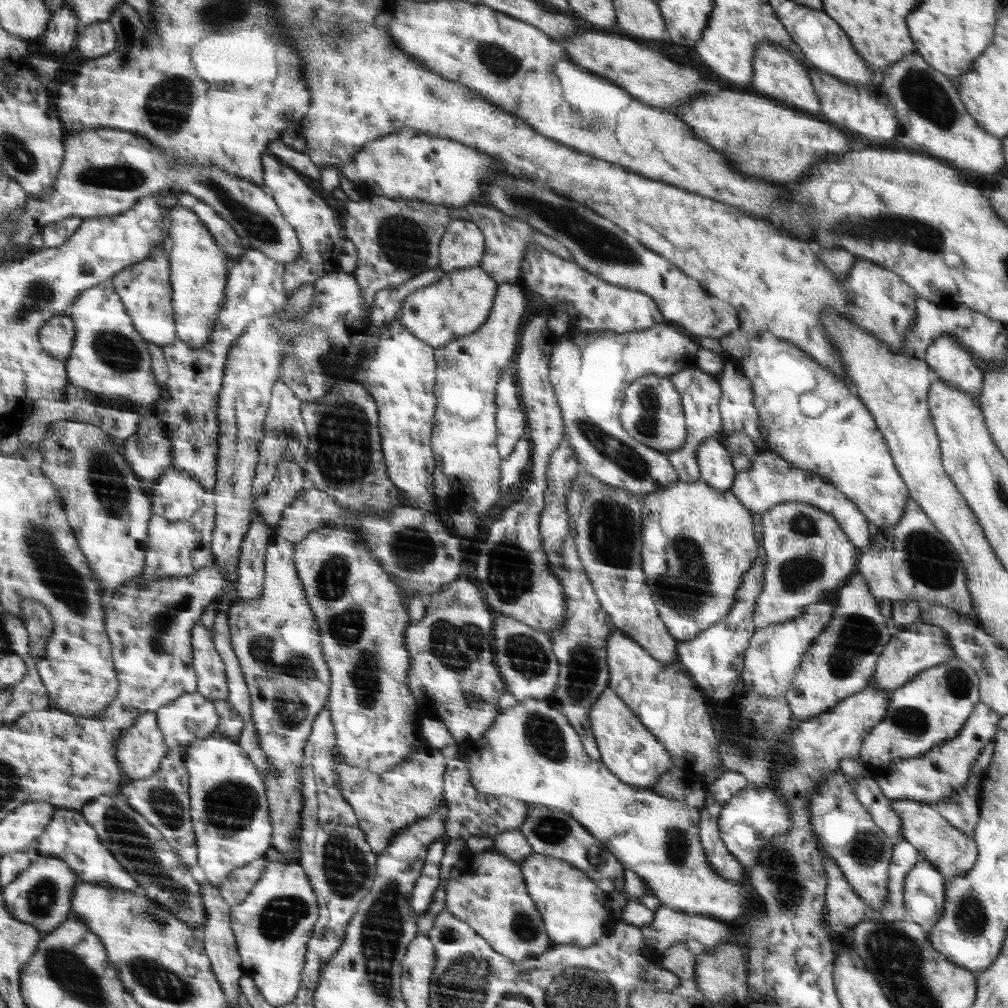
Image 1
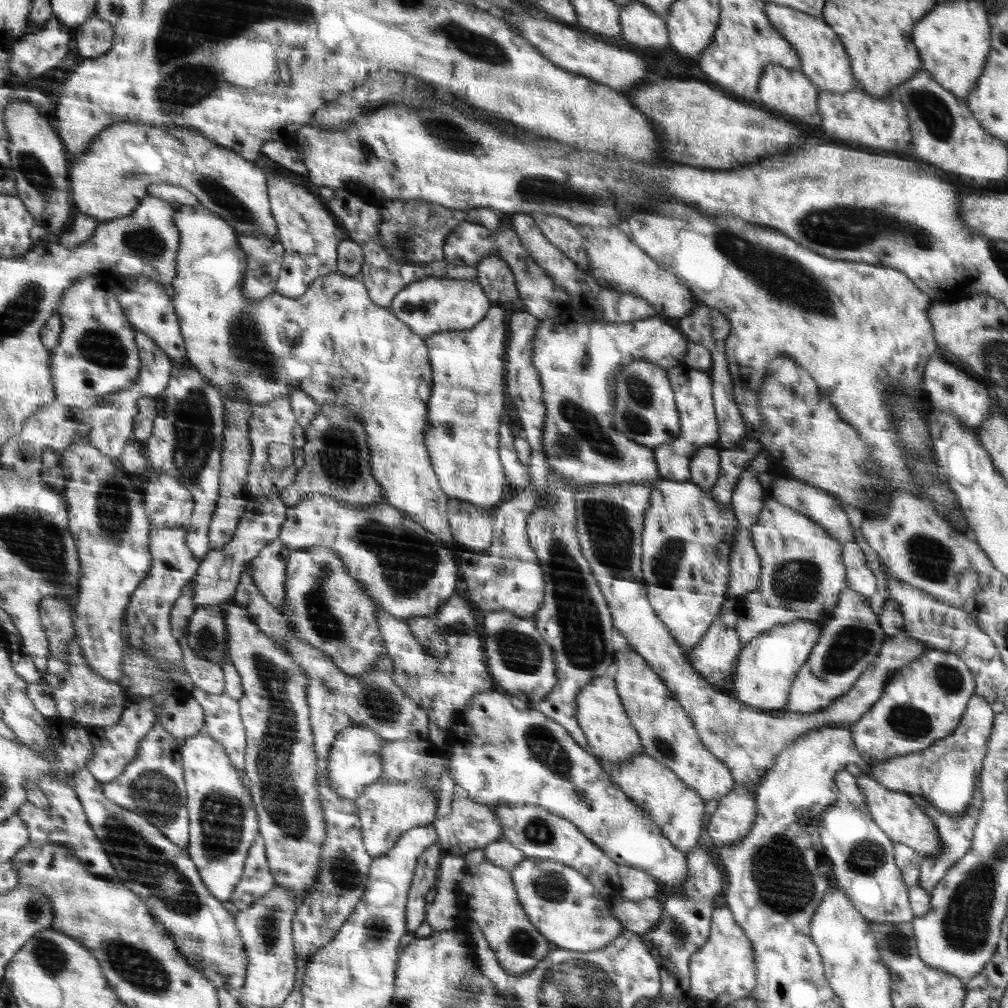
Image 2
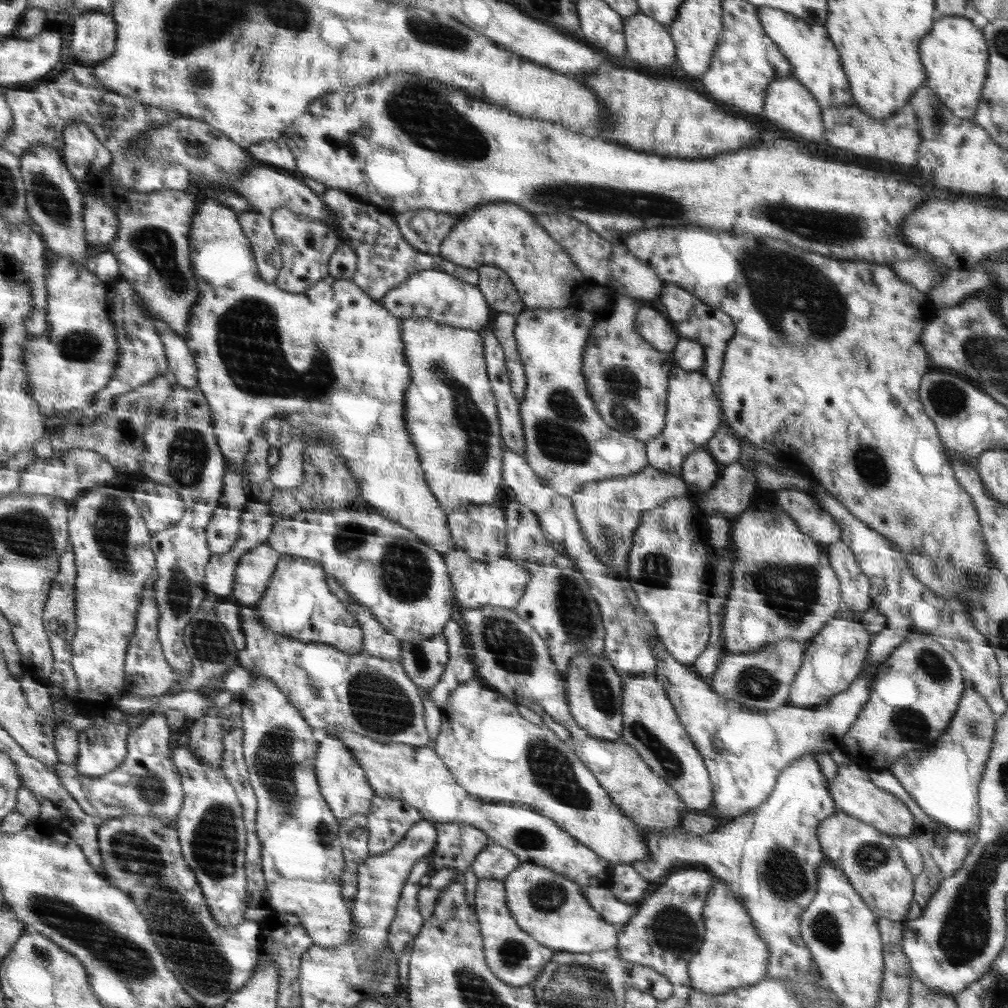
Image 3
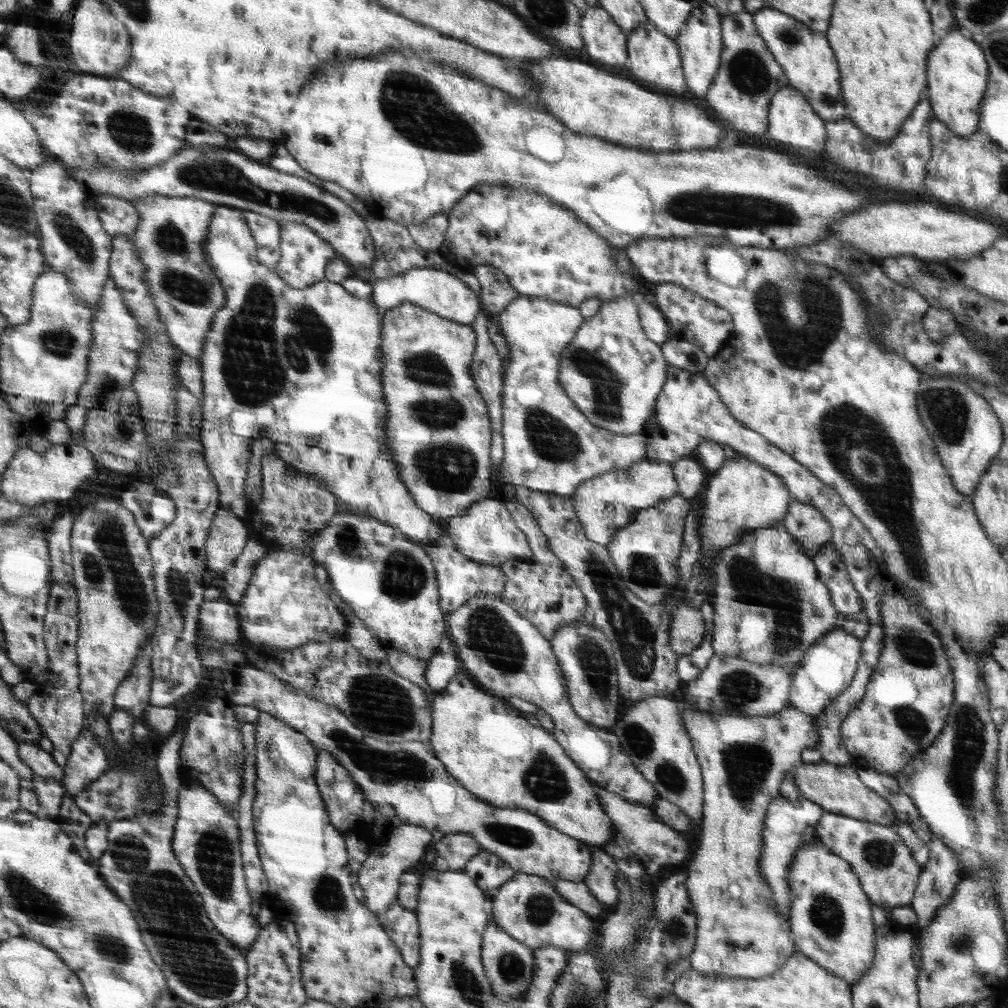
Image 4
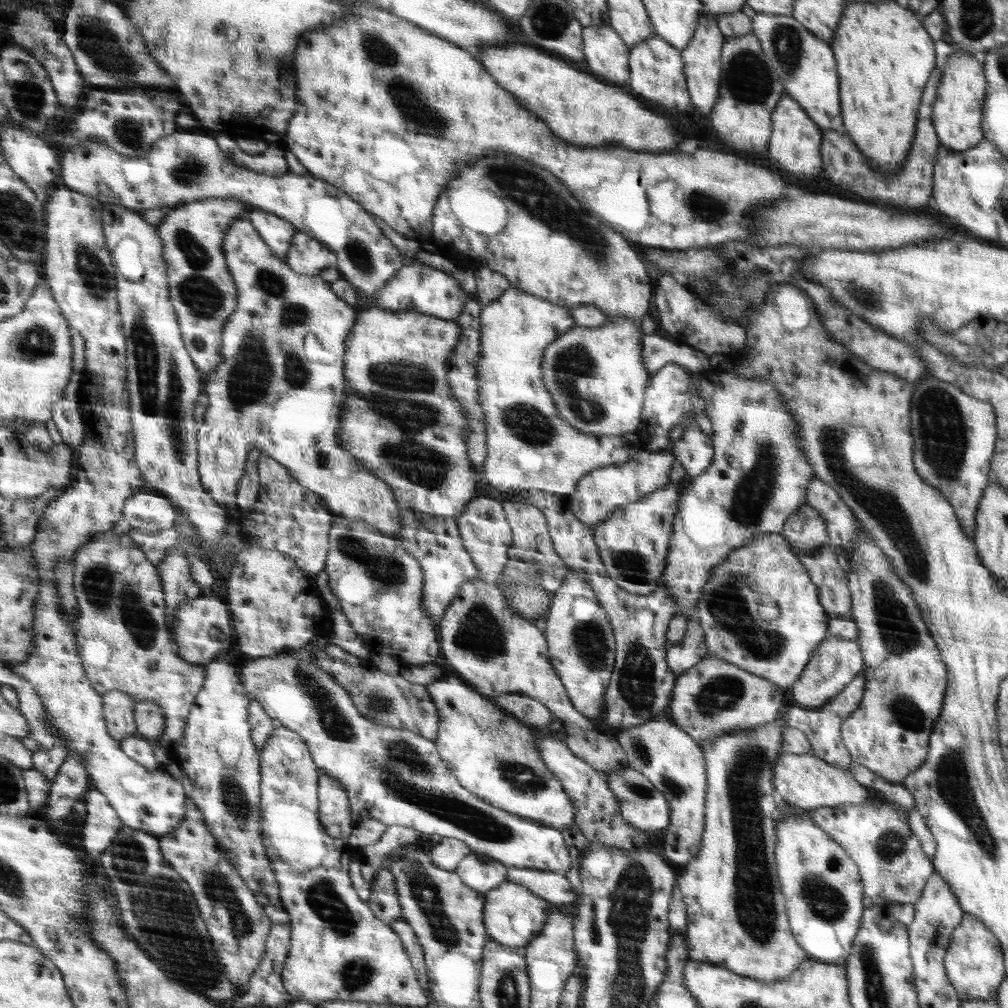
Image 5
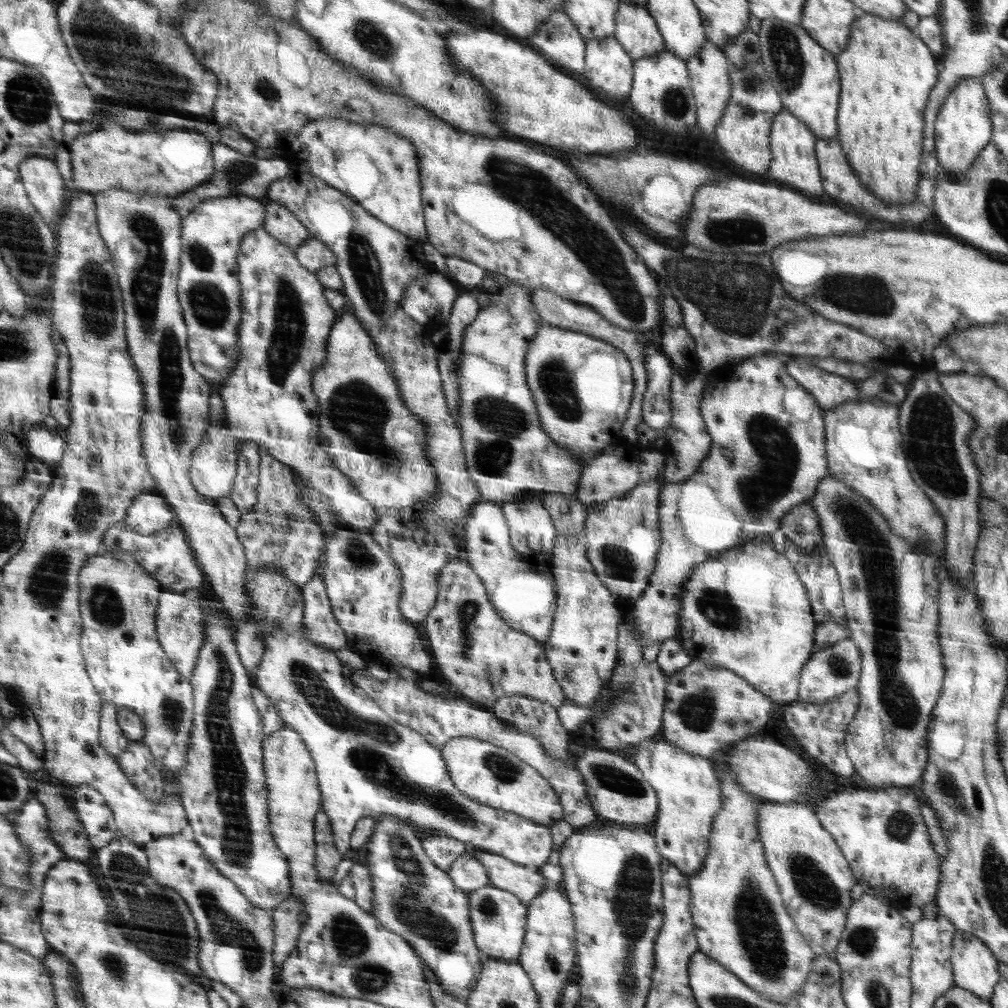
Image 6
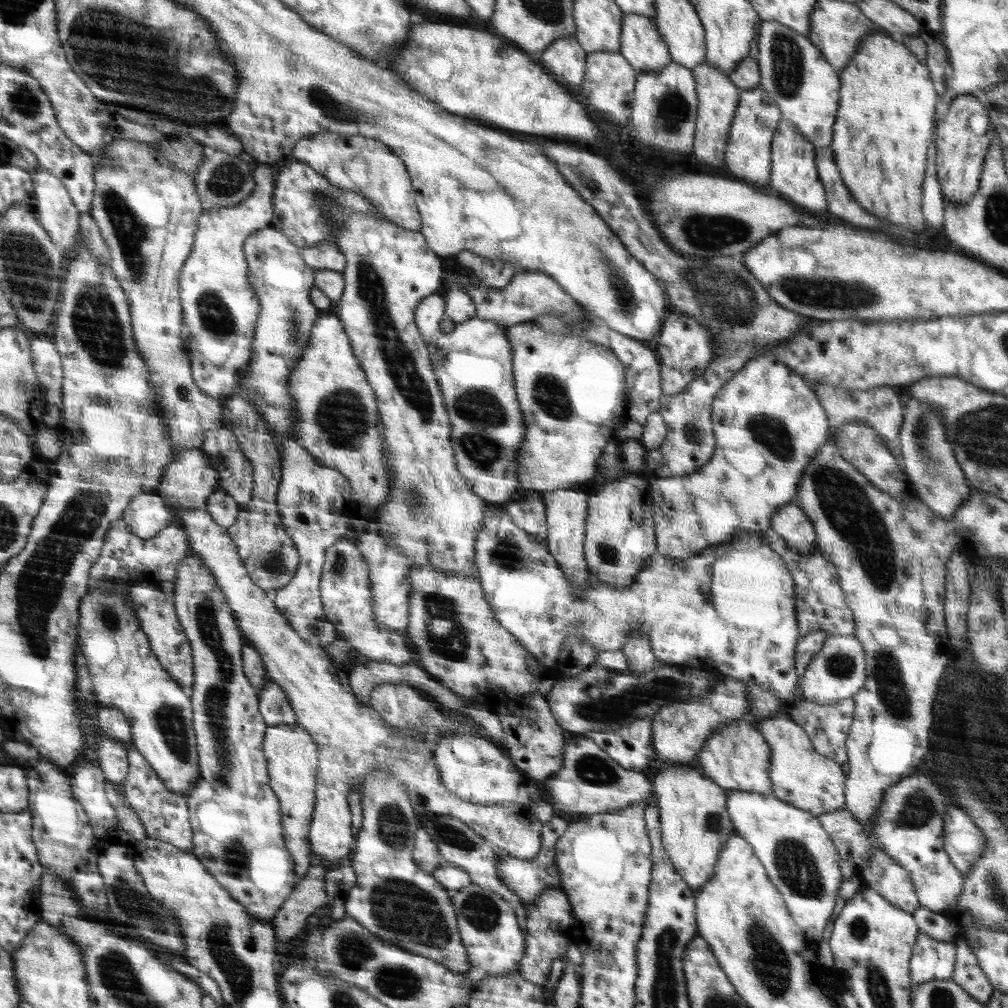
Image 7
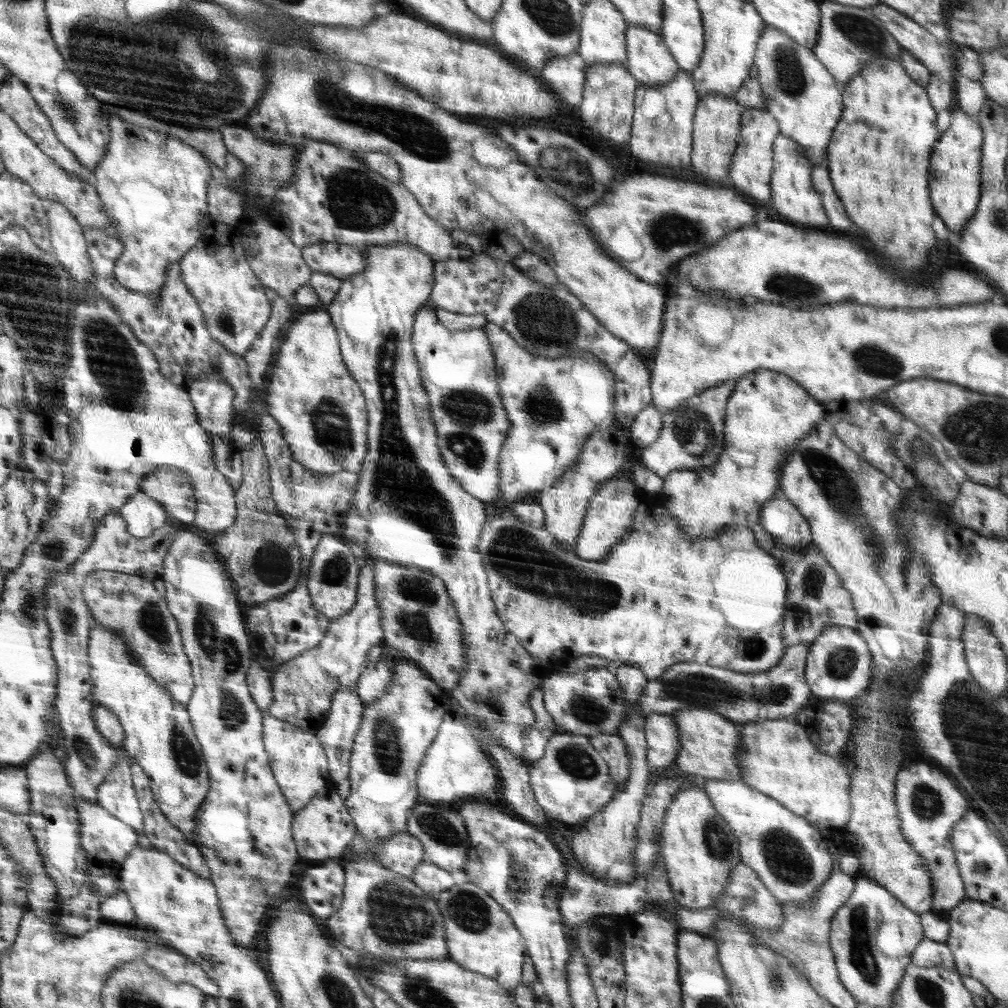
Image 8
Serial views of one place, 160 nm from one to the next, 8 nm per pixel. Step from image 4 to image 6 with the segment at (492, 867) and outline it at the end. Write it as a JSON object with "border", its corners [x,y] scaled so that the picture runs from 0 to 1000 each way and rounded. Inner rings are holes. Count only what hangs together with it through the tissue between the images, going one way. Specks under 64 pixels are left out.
{"border":[[[472,845],[458,847],[446,859],[444,866],[449,875],[460,884],[465,885],[486,878],[482,862],[472,854]]]}

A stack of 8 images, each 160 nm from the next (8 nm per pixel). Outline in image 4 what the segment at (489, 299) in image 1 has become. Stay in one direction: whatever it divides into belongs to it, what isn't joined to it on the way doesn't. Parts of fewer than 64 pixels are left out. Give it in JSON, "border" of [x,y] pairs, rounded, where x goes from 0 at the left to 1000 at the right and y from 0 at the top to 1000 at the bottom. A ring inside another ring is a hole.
{"border":[[[409,266],[391,276],[373,277],[373,280],[370,280],[370,291],[367,296],[378,308],[389,307],[401,300],[407,300],[421,305],[422,308],[429,309],[431,312],[463,322],[474,313],[474,310],[479,308],[477,292],[473,294],[455,277],[436,267]]]}

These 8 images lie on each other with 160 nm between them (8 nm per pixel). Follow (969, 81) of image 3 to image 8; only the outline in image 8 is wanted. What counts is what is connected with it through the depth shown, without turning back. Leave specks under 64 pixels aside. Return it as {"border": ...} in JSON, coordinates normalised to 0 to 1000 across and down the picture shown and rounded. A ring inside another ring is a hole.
{"border":[[[953,106],[948,107],[943,112],[942,126],[936,131],[935,137],[931,143],[924,149],[921,166],[921,187],[923,191],[923,200],[927,204],[927,210],[930,212],[946,232],[944,240],[954,231],[955,224],[962,220],[962,217],[969,210],[969,204],[972,194],[972,170],[973,170],[973,147],[975,133],[972,121]]]}

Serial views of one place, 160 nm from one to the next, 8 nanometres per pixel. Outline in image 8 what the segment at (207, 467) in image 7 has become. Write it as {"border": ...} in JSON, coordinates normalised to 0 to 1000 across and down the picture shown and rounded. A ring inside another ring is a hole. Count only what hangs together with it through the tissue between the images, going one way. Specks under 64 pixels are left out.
{"border":[[[176,462],[159,463],[147,470],[140,488],[156,495],[175,520],[190,520],[195,512],[194,485],[188,470]]]}

